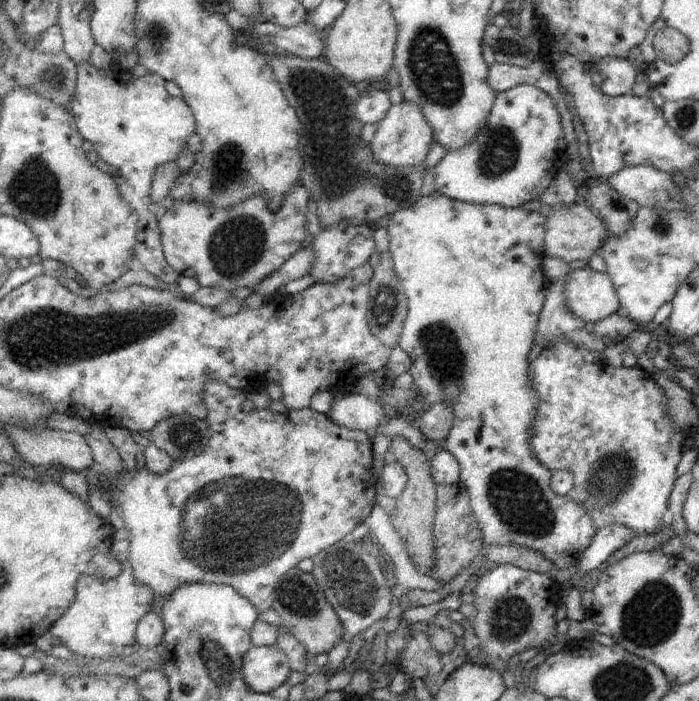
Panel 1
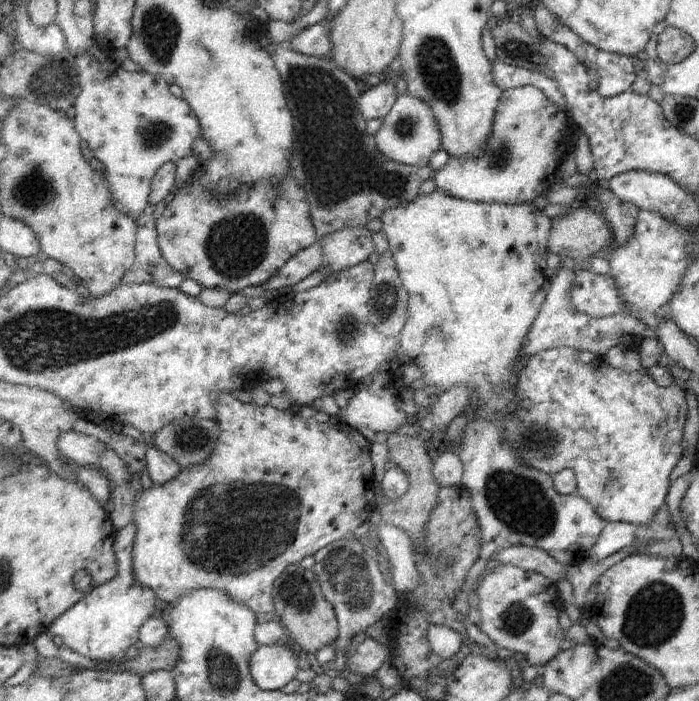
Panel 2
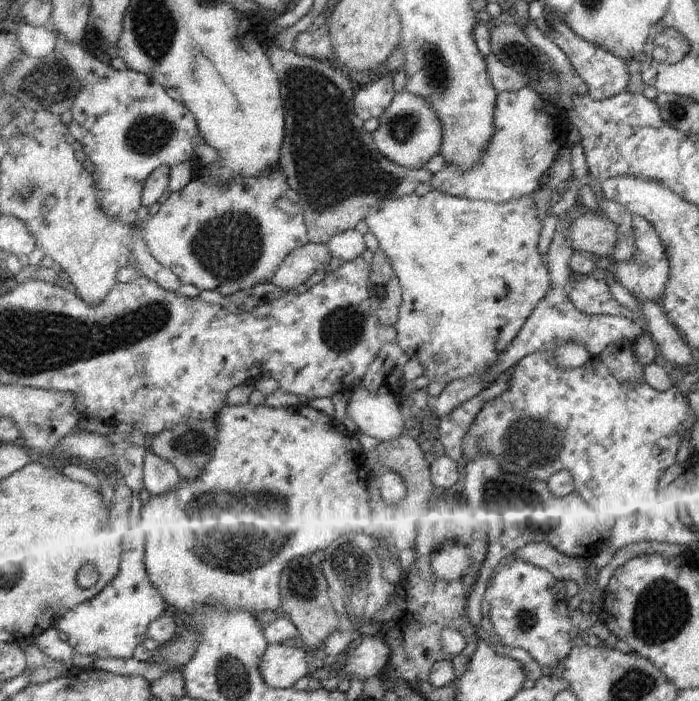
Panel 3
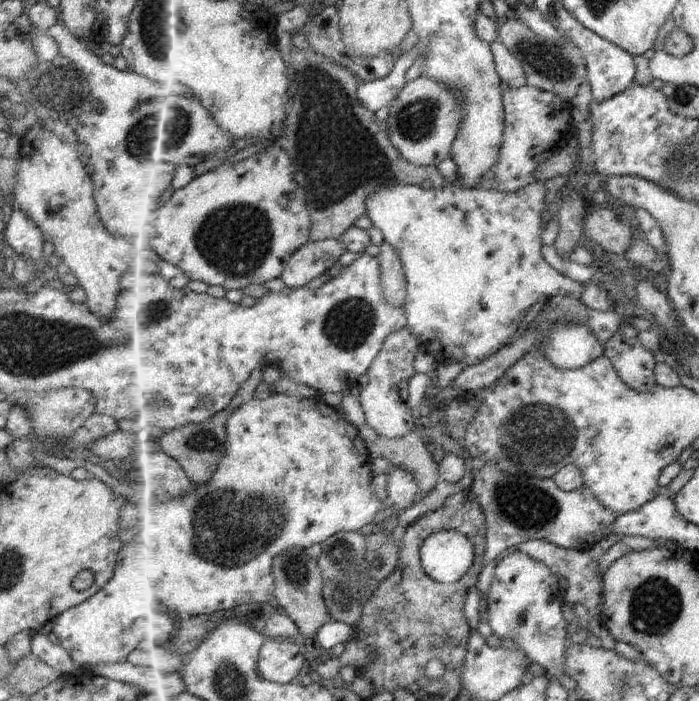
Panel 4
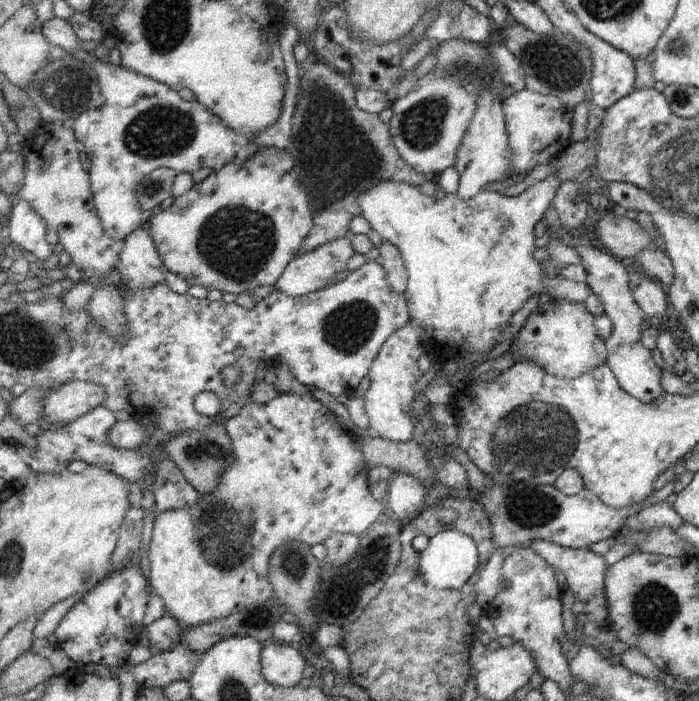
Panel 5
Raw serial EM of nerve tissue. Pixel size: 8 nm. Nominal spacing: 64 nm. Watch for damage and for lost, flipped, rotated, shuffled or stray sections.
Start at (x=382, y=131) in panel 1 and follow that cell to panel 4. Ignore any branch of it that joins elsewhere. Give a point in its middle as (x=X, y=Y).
(x=423, y=123)

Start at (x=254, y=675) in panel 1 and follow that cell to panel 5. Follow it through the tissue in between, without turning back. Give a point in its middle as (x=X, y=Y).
(x=284, y=666)

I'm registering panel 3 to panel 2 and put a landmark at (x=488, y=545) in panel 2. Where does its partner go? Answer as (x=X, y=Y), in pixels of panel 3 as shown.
(x=494, y=544)

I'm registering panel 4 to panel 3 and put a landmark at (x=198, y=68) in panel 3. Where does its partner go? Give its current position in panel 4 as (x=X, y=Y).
(x=204, y=63)

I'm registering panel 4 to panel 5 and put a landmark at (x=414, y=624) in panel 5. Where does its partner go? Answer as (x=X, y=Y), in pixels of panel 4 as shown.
(x=414, y=620)

